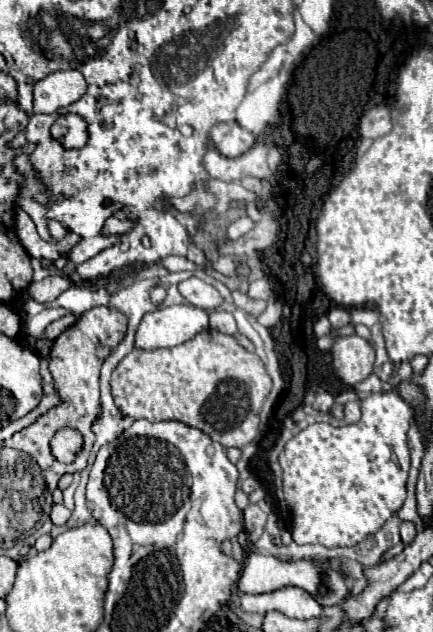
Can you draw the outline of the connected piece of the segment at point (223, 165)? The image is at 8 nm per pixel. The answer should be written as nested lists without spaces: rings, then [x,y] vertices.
[[[256,144],[236,158],[220,156],[216,148],[210,148],[204,156],[204,166],[210,176],[232,182],[242,180],[246,176],[272,176],[266,160],[268,160],[268,146],[264,144]]]

